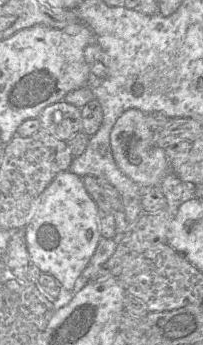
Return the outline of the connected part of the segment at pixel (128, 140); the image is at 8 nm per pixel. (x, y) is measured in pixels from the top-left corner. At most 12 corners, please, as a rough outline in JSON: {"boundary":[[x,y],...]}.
{"boundary":[[125,111],[110,134],[114,161],[141,187],[170,171],[146,114]]}

